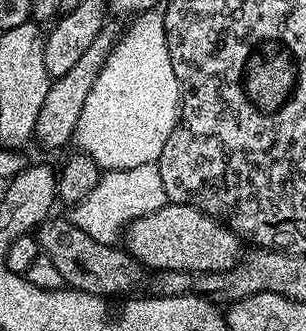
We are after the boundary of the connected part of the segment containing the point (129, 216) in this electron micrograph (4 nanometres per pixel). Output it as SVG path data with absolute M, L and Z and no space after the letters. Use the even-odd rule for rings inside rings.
M154 163L139 165L136 168L106 172L96 188L70 208L69 218L77 229L93 237L93 241L115 245L120 242L130 223L161 209L168 201L165 185L161 185L158 166Z

